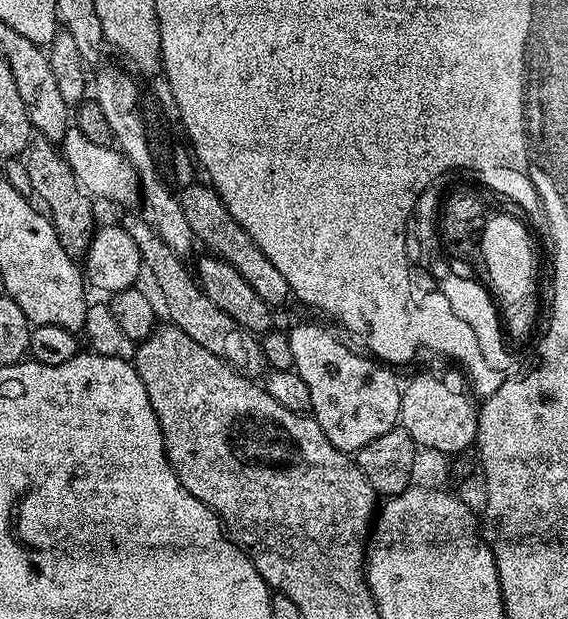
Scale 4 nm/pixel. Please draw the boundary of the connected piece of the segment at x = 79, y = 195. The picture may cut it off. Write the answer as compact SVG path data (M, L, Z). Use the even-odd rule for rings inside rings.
M33 135L24 151L23 160L28 170L28 177L31 178L31 187L36 200L48 210L47 216L57 229L57 237L63 243L63 251L67 251L67 255L71 255L74 259L84 258L89 245L93 242L95 224L93 225L92 203L94 202L90 194L81 188L75 175L69 171L64 152L48 138Z

